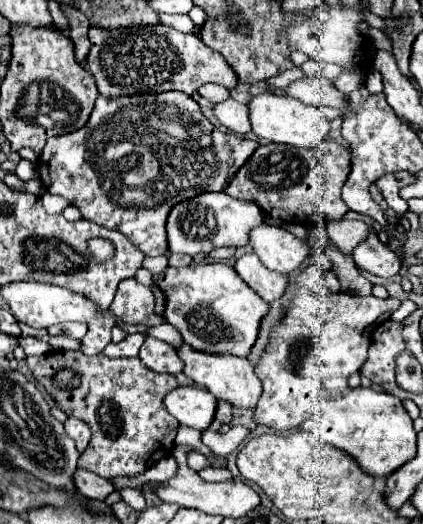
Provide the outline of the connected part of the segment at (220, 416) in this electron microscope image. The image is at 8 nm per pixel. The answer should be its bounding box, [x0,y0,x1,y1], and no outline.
[210,401,232,431]

